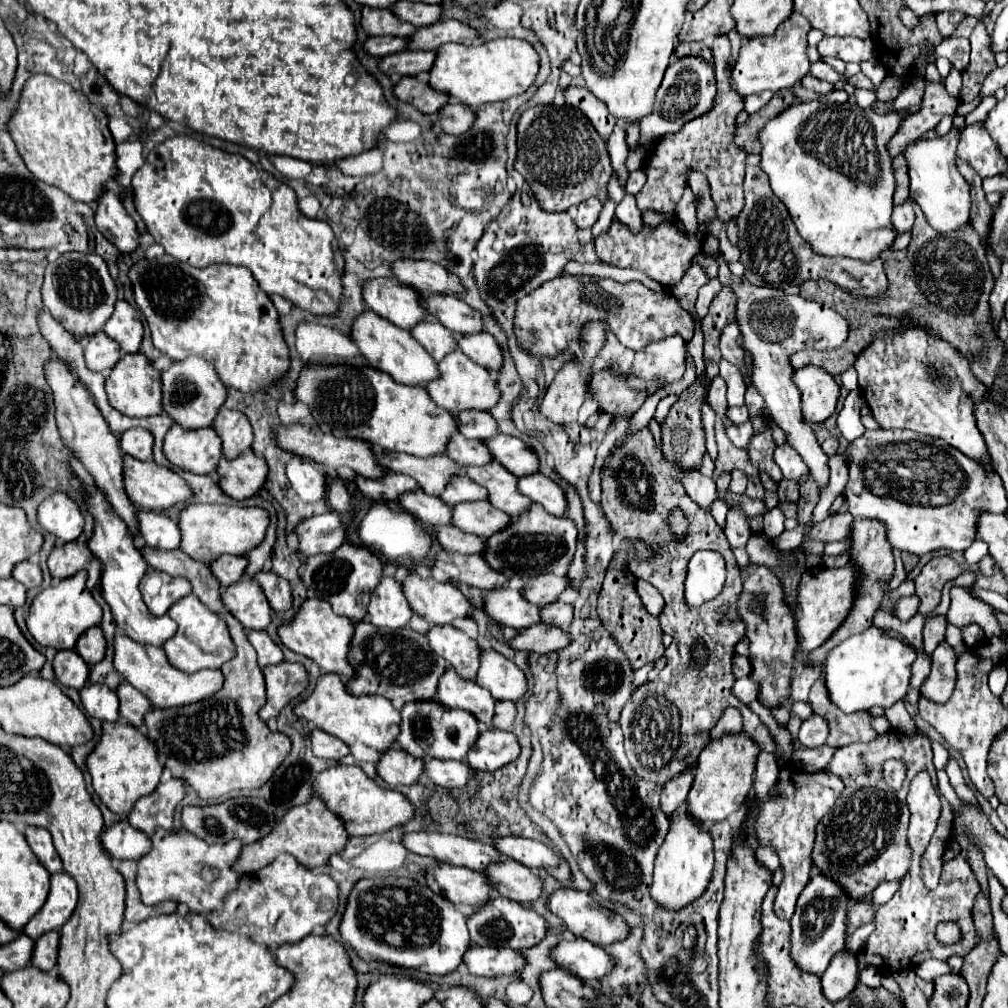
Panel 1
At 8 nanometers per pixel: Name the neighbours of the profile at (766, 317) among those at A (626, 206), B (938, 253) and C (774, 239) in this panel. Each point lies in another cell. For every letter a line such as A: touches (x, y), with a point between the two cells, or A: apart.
A: apart
B: touches (830, 348)
C: touches (763, 286)

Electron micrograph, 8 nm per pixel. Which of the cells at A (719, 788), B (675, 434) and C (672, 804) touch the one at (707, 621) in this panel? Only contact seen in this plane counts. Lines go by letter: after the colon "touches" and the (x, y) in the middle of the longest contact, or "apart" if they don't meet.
A: touches (751, 739)
B: touches (665, 458)
C: touches (677, 775)

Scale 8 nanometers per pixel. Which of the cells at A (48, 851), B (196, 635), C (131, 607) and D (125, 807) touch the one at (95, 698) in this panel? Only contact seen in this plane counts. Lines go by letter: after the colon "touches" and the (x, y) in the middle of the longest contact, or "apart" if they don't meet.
A: apart
B: apart
C: apart
D: touches (111, 722)

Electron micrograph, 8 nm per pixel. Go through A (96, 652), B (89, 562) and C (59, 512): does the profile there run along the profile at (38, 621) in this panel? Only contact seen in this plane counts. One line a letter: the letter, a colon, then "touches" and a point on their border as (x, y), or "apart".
A: touches (83, 632)
B: touches (74, 574)
C: apart

